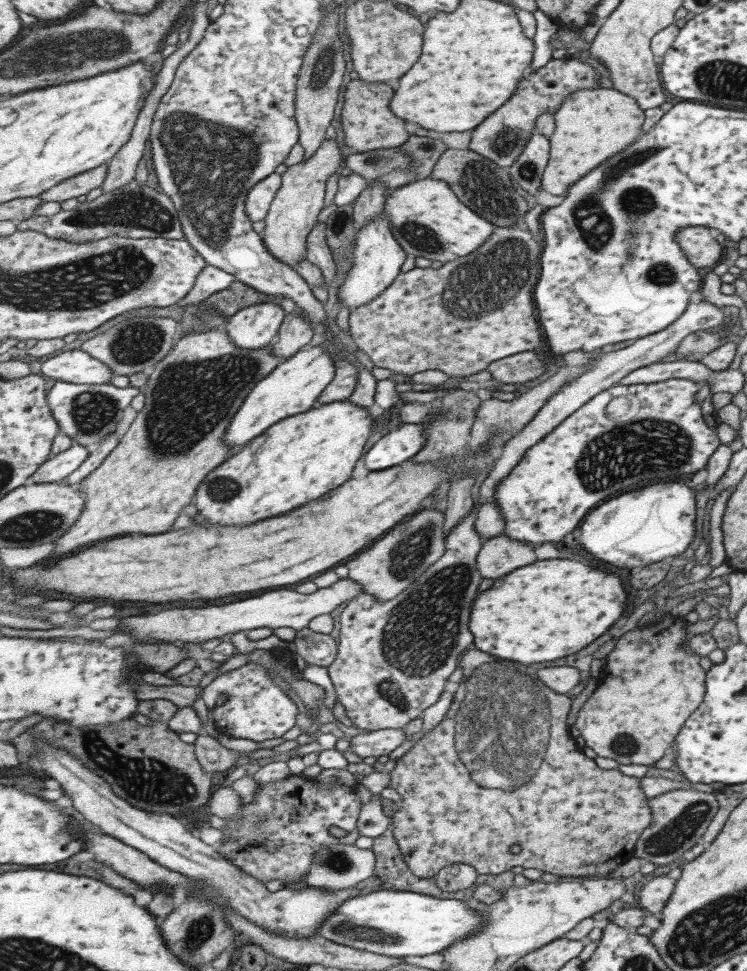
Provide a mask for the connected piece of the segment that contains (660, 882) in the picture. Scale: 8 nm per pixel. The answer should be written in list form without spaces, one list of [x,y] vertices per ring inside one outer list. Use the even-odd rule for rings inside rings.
[[[651,875],[647,882],[643,881],[643,887],[639,891],[639,908],[649,914],[660,912],[674,890],[674,883],[675,880],[667,875]]]

